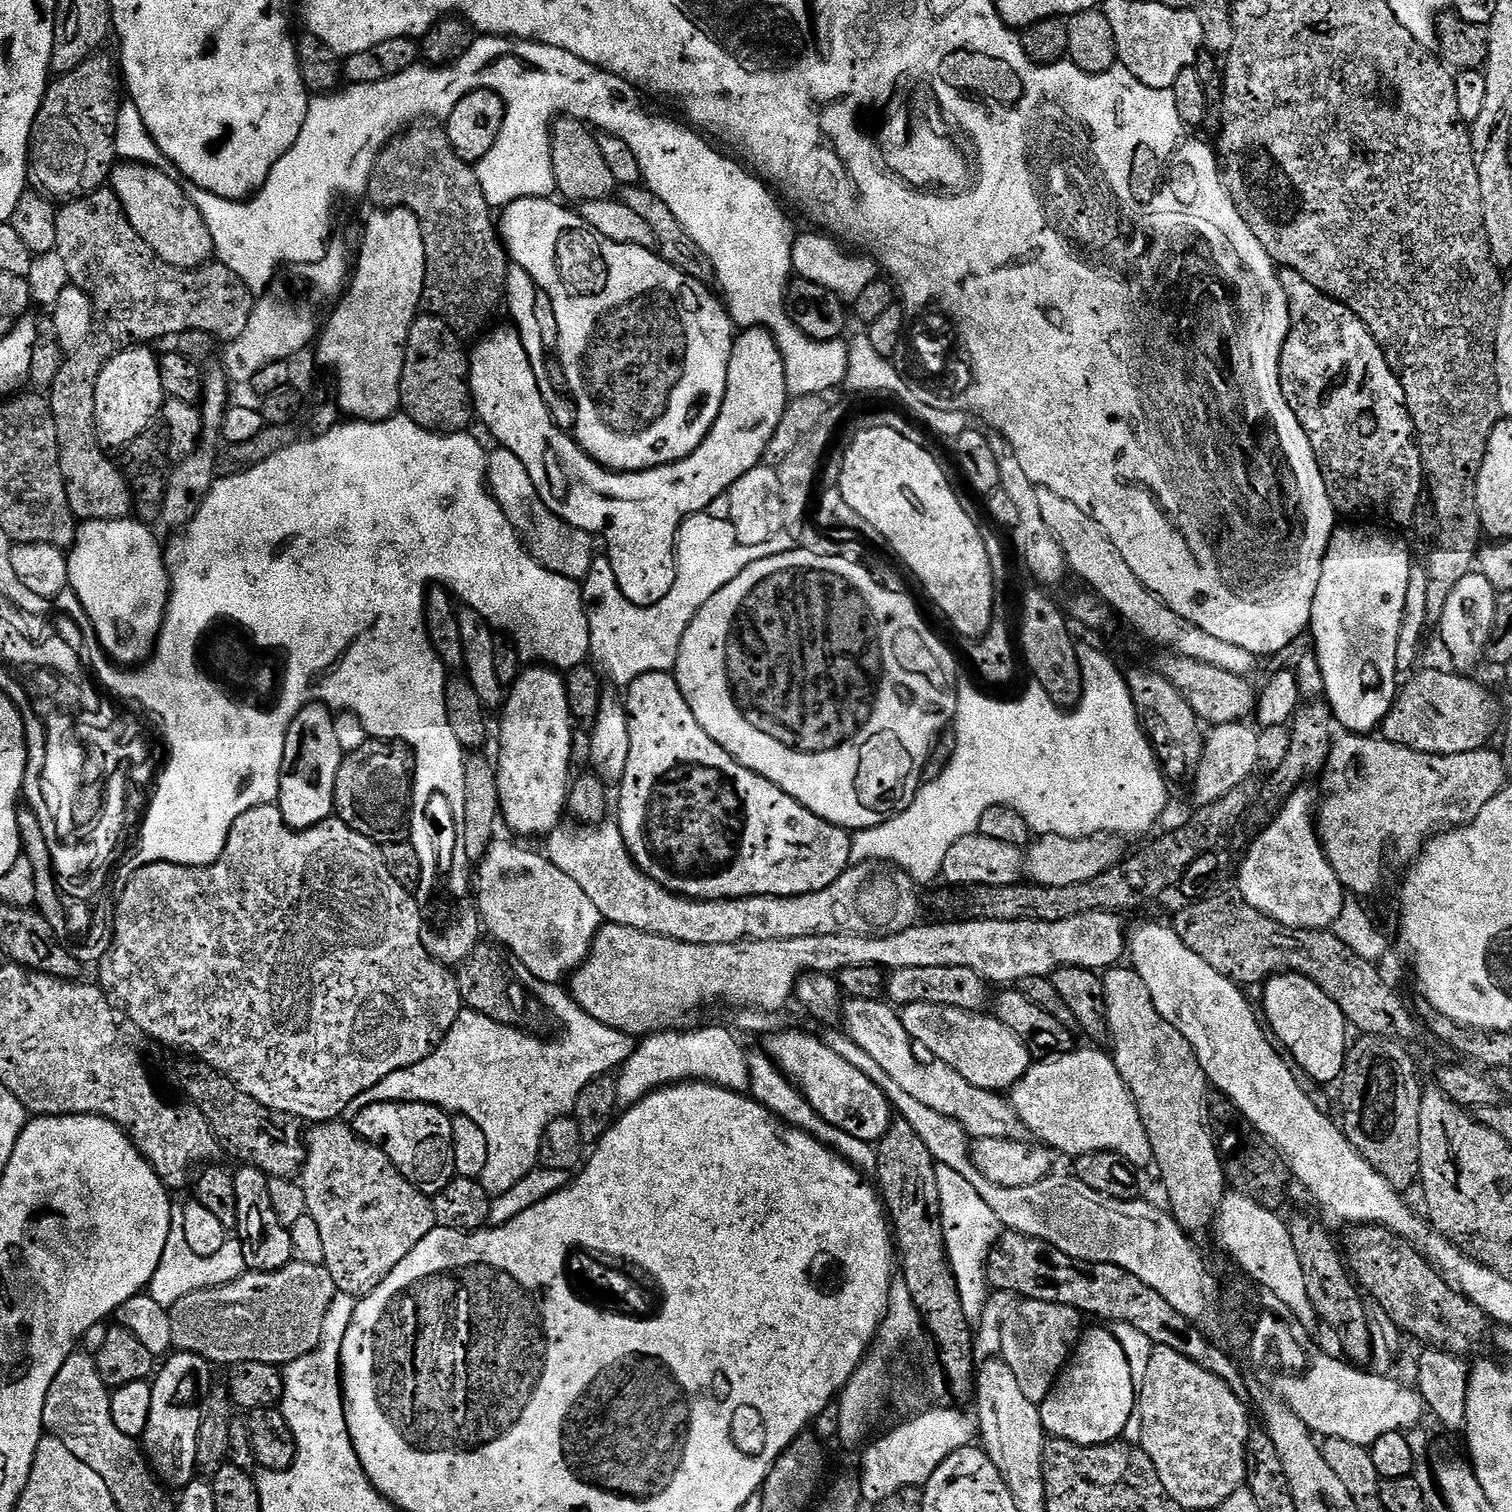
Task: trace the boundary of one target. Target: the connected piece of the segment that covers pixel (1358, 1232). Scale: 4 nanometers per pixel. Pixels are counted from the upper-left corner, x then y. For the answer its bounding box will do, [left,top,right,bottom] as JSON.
[1342,1224,1490,1357]

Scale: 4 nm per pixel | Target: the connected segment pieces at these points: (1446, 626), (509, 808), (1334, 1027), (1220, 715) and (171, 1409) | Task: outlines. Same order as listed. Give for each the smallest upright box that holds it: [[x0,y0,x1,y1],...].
[[1438,571,1498,674],[495,667,574,837],[1263,972,1350,1086],[1158,654,1258,725],[142,1351,214,1490]]

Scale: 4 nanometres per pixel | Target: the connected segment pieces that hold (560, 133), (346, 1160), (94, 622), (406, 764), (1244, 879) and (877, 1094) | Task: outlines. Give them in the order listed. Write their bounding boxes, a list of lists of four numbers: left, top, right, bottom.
[[552,116,618,201],[298,1122,437,1298],[68,518,170,666],[334,739,414,846],[1238,786,1346,930],[762,1031,894,1144]]

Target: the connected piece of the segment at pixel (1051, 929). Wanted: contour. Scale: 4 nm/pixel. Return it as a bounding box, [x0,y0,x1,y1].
[570,912,1126,1038]

